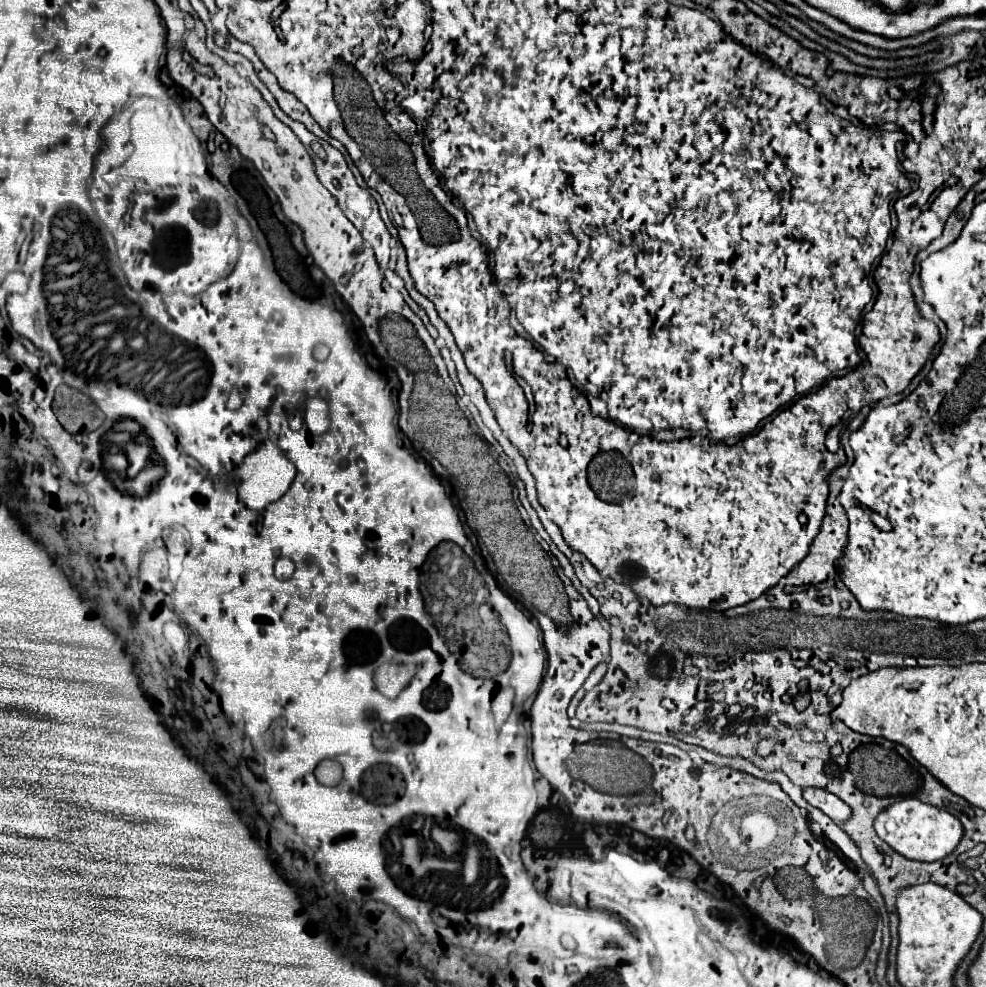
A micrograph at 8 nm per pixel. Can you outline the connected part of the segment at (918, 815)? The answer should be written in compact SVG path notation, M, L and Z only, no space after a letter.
M903 798L893 802L891 806L887 806L873 822L873 828L877 832L877 836L887 842L897 854L909 858L909 860L919 860L919 862L935 862L945 858L947 854L951 854L955 850L955 846L961 840L963 828L961 822L941 810L935 808L931 804L925 804L917 798Z

